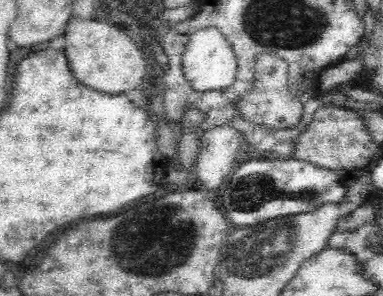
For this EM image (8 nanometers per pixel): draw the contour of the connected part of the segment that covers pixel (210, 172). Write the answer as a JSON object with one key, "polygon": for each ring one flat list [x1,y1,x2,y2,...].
{"polygon":[[234,124,210,125,199,135,201,146,196,158,196,178,208,191,218,189,234,171,240,132]]}

